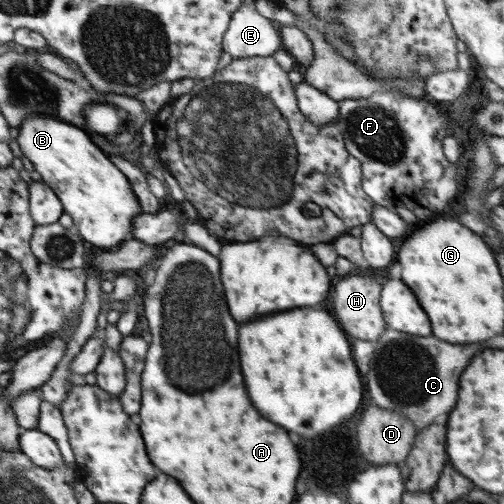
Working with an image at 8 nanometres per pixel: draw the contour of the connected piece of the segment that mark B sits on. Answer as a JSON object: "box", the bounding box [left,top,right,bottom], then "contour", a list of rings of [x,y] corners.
{"box":[17,109,142,249],"contour":[[[35,109],[18,128],[17,142],[24,156],[52,187],[63,203],[63,212],[72,217],[74,228],[90,247],[114,249],[133,238],[134,218],[142,213],[140,201],[130,180],[94,146],[84,130],[58,117],[38,116]]]}

